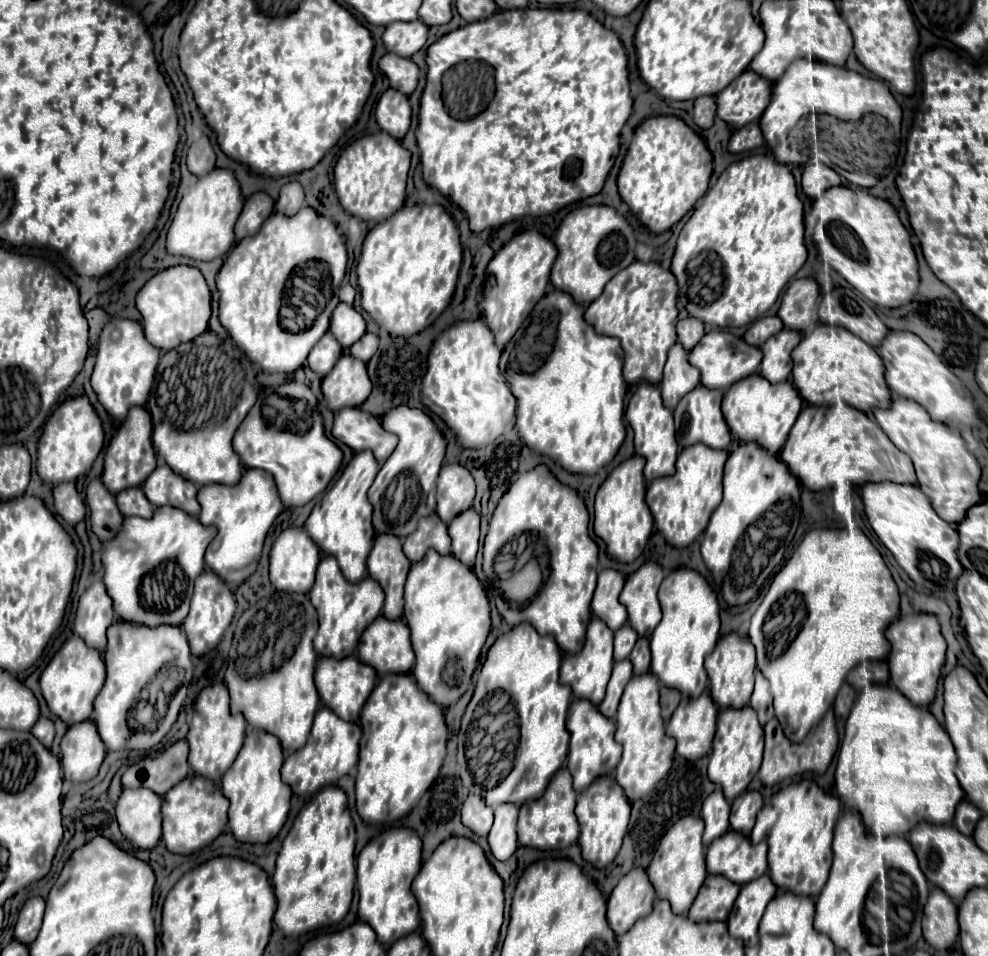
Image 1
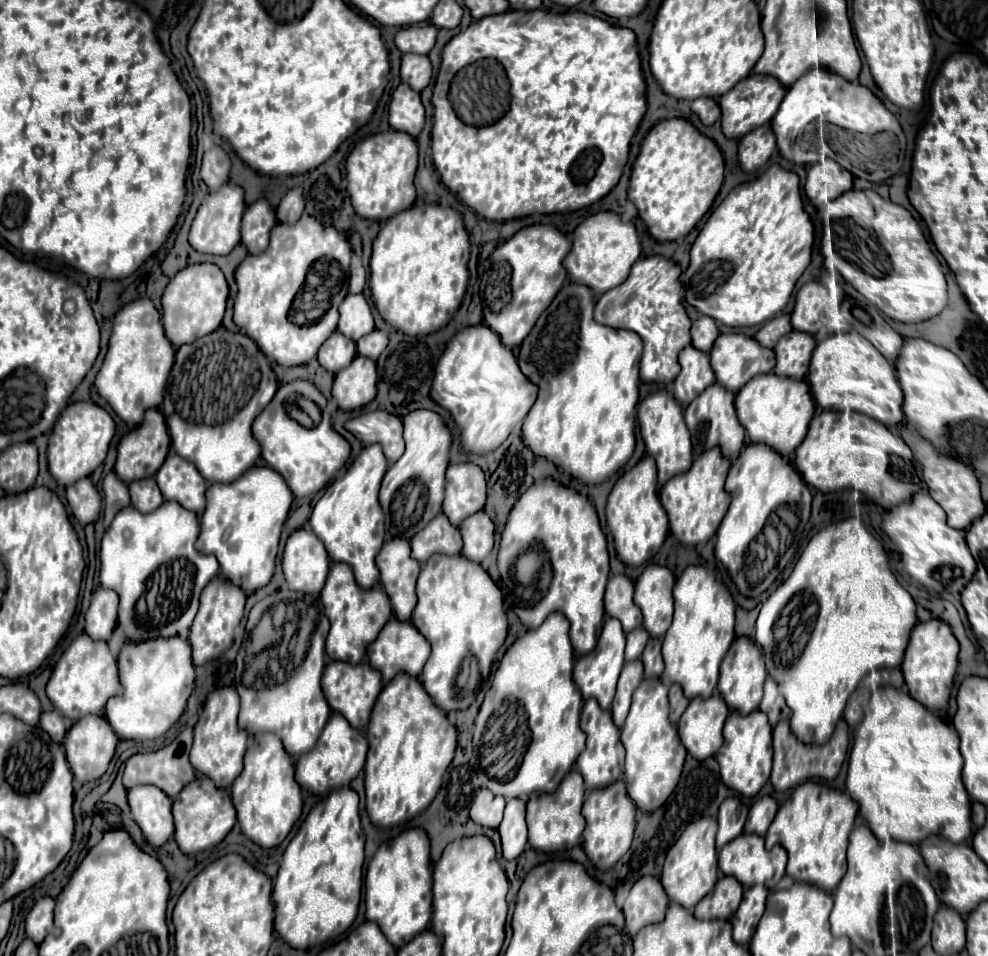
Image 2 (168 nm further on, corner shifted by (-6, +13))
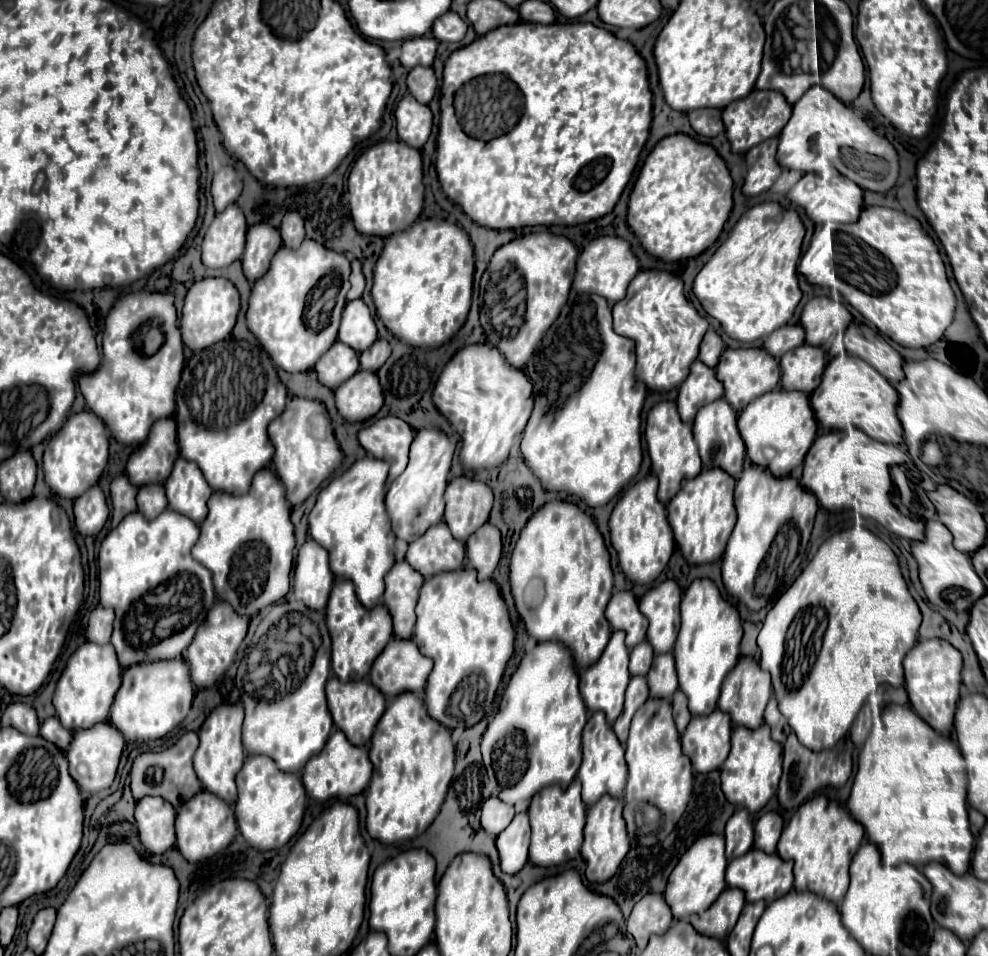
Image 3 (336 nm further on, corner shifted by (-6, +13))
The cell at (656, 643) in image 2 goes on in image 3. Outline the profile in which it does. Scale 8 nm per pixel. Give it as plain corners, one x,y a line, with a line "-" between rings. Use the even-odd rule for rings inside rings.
672,653
654,655
652,667
648,671
648,687
652,697
666,697
666,699
672,697
672,693
678,689

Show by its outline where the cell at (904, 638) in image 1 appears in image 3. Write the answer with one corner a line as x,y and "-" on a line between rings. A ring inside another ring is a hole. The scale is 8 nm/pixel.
946,639
918,641
904,659
904,687
912,709
936,731
948,733
954,725
954,711
960,697
962,653

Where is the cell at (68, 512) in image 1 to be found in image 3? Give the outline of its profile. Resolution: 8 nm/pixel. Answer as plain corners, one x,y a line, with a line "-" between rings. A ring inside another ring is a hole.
98,485
90,487
78,501
74,501
74,519
76,529
80,535
94,535
98,533
110,515
106,497

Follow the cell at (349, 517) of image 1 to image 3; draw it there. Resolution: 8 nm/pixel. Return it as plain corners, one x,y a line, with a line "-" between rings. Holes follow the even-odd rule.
362,457
358,459
348,471
334,477
318,495
318,507
310,511
310,537
330,551
330,569
336,577
340,577
340,563
342,563
342,577
350,579
356,587
356,595
368,609
380,603
384,591
384,575
394,565
394,533
390,529
390,521
384,511
384,495
386,495
386,477
388,465
386,461
378,461
376,457

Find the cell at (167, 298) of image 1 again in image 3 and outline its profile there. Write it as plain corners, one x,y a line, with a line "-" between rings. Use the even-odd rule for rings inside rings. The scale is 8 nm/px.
206,277
202,281
194,281
184,297
184,307
182,307
182,319
180,319
182,343
188,349
198,351
216,341
226,339
236,323
238,311
240,311
240,295
230,279

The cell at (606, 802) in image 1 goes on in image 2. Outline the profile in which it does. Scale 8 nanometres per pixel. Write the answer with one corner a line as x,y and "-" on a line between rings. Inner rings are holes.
616,781
614,785
608,785
606,789
596,789
590,791
582,815
586,819
586,829
584,829
584,853
592,861
596,869
612,869
618,859
630,849
632,835
634,835
634,819
636,819
636,809
630,797
626,797
626,785
622,781

